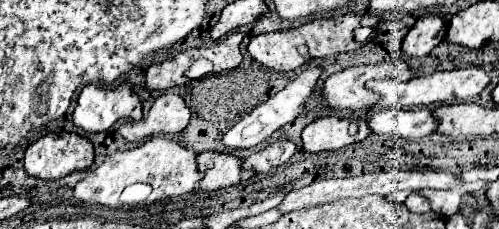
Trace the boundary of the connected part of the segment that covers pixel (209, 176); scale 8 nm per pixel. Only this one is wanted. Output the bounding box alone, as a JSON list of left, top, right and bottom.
[198,152,252,192]

